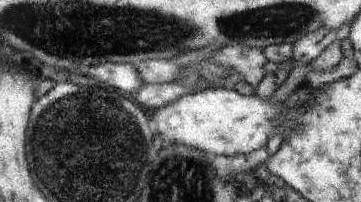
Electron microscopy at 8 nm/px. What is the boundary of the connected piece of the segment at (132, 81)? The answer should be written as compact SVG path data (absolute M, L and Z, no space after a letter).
M104 61L104 63L88 67L88 69L90 69L90 73L86 73L88 77L94 77L97 82L100 82L104 86L120 89L128 97L134 95L136 89L140 89L140 85L144 85L144 81L140 79L136 67L132 64Z

